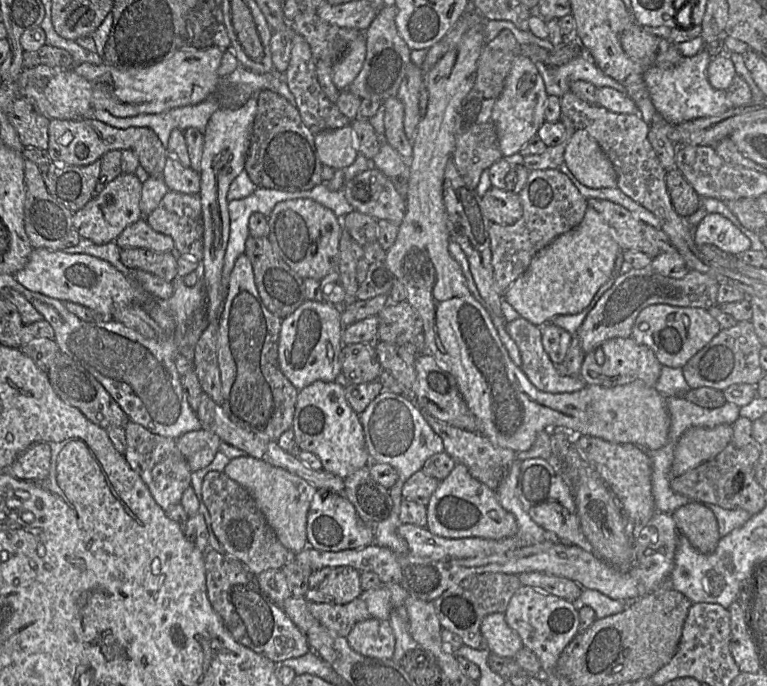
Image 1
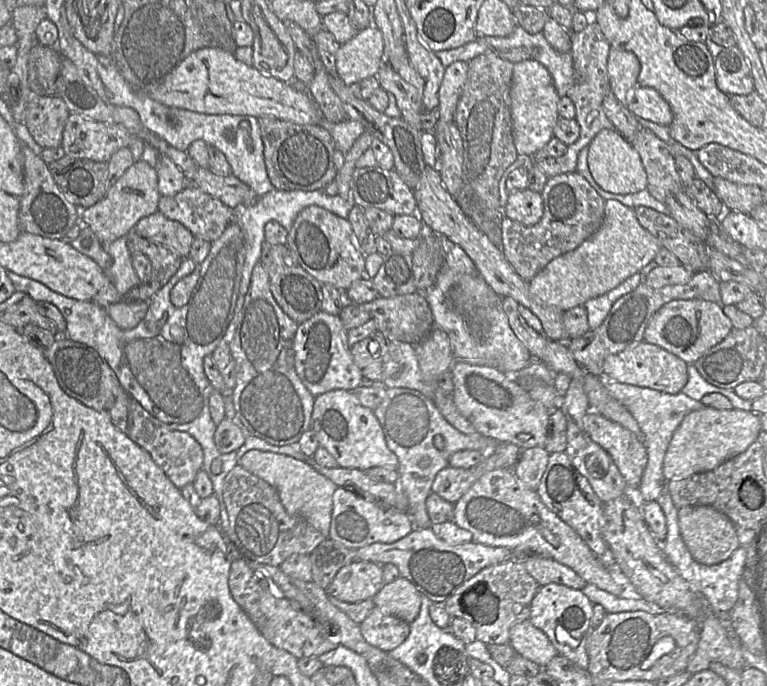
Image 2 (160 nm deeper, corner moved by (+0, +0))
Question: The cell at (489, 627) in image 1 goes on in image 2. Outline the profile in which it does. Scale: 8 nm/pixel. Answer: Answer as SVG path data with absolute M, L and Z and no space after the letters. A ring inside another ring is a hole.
M529 620L512 626L509 638L509 644L517 654L535 662L542 668L559 655L546 634Z

